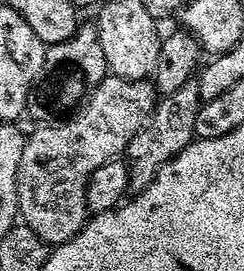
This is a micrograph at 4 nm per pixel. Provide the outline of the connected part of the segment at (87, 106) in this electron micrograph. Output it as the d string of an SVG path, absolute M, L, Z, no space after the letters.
M107 75L97 86L89 90L88 96L81 102L79 111L75 117L70 117L67 121L62 121L59 125L42 125L34 134L27 136L24 143L24 151L21 152L20 167L16 173L16 203L18 204L18 217L21 224L32 227L32 231L36 231L36 235L40 235L40 239L44 239L47 245L53 247L55 245L63 245L68 239L82 230L88 220L88 210L86 208L86 188L88 187L88 179L92 175L92 171L96 171L96 167L104 167L104 163L121 158L125 154L128 143L132 139L132 135L136 135L136 131L140 131L145 127L150 115L154 111L156 104L156 90L149 80L129 81L123 77L115 77Z

